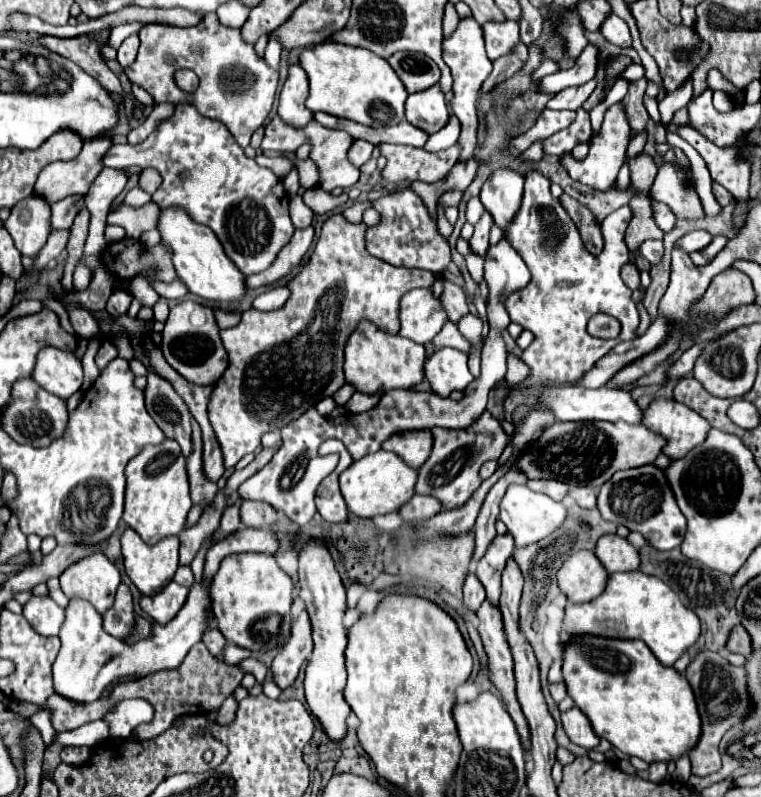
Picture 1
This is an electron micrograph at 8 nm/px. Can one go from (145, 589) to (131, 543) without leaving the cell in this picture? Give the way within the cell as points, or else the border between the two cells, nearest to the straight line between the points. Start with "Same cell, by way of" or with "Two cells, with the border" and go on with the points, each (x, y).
Same cell, by way of (132, 559)

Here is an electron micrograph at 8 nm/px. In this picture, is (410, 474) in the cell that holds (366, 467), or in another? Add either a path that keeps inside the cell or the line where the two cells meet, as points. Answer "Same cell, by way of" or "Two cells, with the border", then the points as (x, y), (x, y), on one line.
Same cell, by way of (380, 467)

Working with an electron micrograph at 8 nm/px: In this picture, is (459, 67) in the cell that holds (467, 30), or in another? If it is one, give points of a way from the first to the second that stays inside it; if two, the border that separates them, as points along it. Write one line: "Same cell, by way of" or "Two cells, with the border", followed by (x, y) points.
Same cell, by way of (467, 68)

